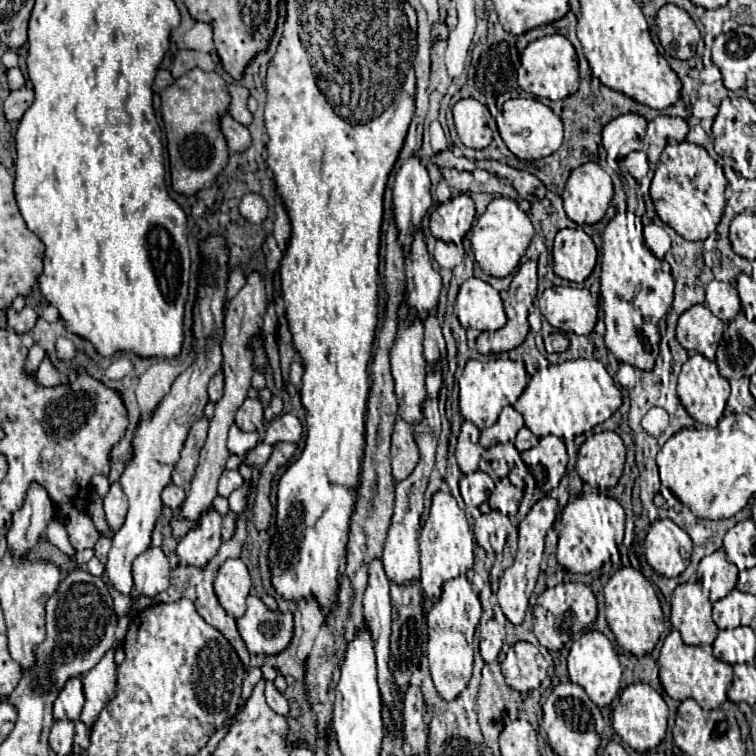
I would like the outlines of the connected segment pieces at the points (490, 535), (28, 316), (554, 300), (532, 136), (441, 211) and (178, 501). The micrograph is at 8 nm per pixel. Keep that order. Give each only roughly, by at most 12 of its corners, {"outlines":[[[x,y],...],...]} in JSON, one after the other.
{"outlines":[[[478,507],[470,513],[477,545],[502,553],[508,527],[501,513],[485,515]],[[32,308],[6,310],[8,326],[18,334],[30,332],[38,320]],[[546,288],[542,316],[562,332],[588,336],[596,300],[586,288]],[[534,98],[504,102],[502,138],[512,154],[538,160],[556,152],[564,129]],[[458,194],[430,214],[434,238],[460,246],[476,210]],[[176,484],[162,490],[162,502],[172,510],[182,506],[184,490]]]}

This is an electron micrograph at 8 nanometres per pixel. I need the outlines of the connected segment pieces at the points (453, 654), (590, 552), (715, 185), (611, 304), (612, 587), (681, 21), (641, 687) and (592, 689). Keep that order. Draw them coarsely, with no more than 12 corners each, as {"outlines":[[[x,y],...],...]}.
{"outlines":[[[466,576],[428,606],[428,662],[438,694],[472,676],[482,606]],[[582,494],[562,510],[556,560],[592,574],[624,538],[624,508]],[[684,140],[664,148],[650,196],[684,240],[724,214],[722,166]],[[634,213],[602,236],[604,342],[618,362],[652,370],[672,274]],[[634,568],[604,586],[618,646],[652,652],[664,632],[656,590]],[[684,8],[656,14],[660,44],[672,58],[694,56],[700,32]],[[648,684],[624,688],[612,726],[636,752],[666,736],[668,706]],[[596,630],[570,648],[568,676],[598,708],[618,696],[622,666]]]}

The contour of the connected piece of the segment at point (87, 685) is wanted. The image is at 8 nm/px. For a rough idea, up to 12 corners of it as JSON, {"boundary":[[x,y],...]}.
{"boundary":[[116,648],[82,676],[88,728],[116,696]]}

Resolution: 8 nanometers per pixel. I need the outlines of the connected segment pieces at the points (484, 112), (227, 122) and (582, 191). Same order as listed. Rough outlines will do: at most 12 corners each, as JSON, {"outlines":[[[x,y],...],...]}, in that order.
{"outlines":[[[474,98],[454,104],[454,124],[464,146],[492,142],[490,112]],[[224,114],[220,126],[230,152],[252,144],[248,128]],[[598,164],[572,170],[562,200],[576,224],[596,224],[614,196]]]}

